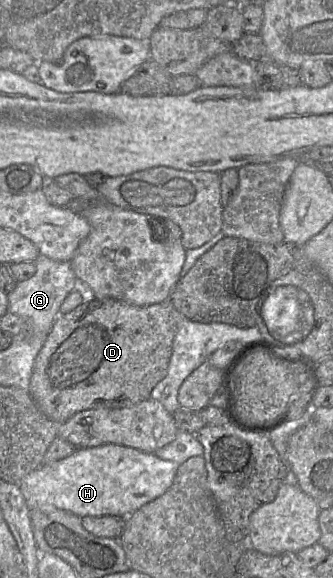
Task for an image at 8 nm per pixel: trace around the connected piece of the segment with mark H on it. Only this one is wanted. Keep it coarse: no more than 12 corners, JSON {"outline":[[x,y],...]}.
{"outline":[[107,444],[18,483],[29,509],[128,517],[180,464]]}

